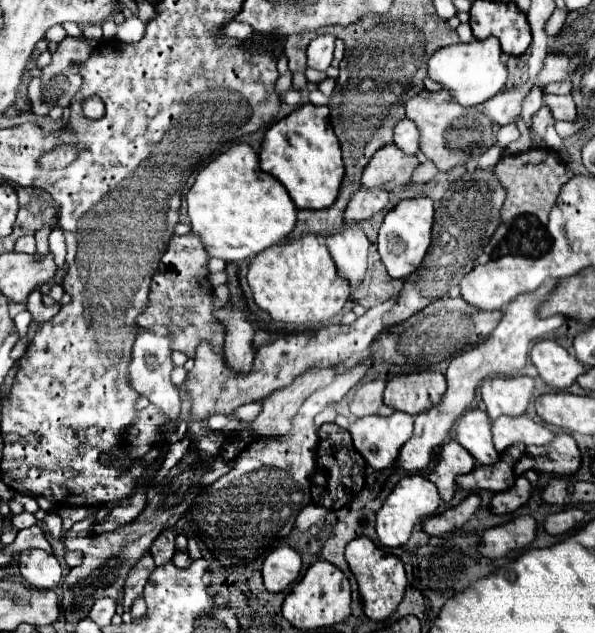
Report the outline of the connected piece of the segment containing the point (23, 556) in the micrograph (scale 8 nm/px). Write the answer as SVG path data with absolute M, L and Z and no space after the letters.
M25 549L19 553L19 569L27 585L37 589L53 589L59 585L63 571L55 555L41 549Z

